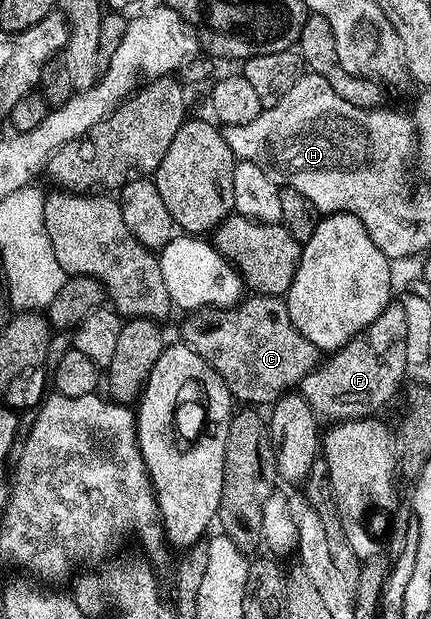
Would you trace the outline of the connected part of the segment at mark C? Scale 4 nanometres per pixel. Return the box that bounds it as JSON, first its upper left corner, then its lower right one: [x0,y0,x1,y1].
[179,294,321,405]

